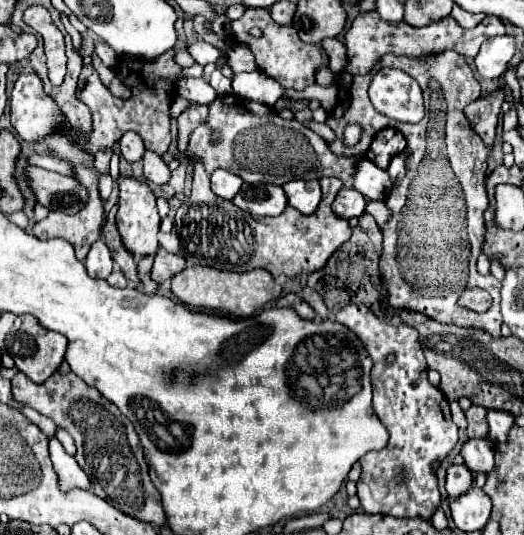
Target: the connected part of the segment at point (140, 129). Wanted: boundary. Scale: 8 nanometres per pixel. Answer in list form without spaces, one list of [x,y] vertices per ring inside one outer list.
[[[174,52],[162,54],[156,60],[148,62],[148,60],[134,60],[134,58],[120,58],[118,66],[116,66],[116,74],[120,78],[124,78],[130,88],[132,88],[132,98],[122,100],[122,98],[114,96],[109,88],[105,86],[94,67],[84,65],[78,80],[78,98],[92,110],[94,116],[94,126],[92,126],[92,136],[90,140],[84,138],[84,134],[72,134],[74,140],[84,146],[84,150],[88,150],[90,154],[96,154],[100,148],[112,148],[114,142],[118,142],[126,132],[136,132],[142,136],[144,144],[148,150],[156,152],[156,154],[164,154],[172,142],[170,136],[170,104],[172,104],[172,96],[174,96],[174,82],[180,76],[180,66],[174,62]]]

